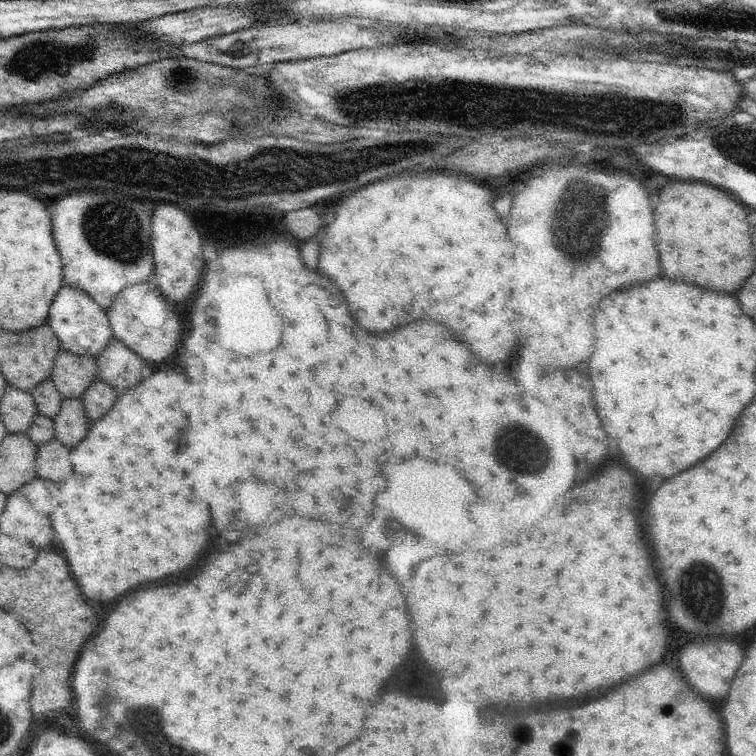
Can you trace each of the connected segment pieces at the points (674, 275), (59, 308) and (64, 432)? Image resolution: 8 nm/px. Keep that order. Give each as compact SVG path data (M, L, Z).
M675 179L675 182L664 186L657 193L660 206L656 210L654 242L660 254L662 276L674 282L688 282L700 288L710 288L724 294L736 294L742 288L742 284L748 280L748 276L754 272L754 248L750 236L754 228L746 220L752 210L738 204L728 192L722 192L720 188L714 188L712 184L704 184L698 180Z
M63 284L50 306L47 322L54 330L61 350L68 350L72 354L90 354L98 357L104 348L111 344L110 340L113 338L106 310L78 286Z
M66 398L60 406L60 412L53 418L55 439L72 451L84 440L89 424L83 398Z

